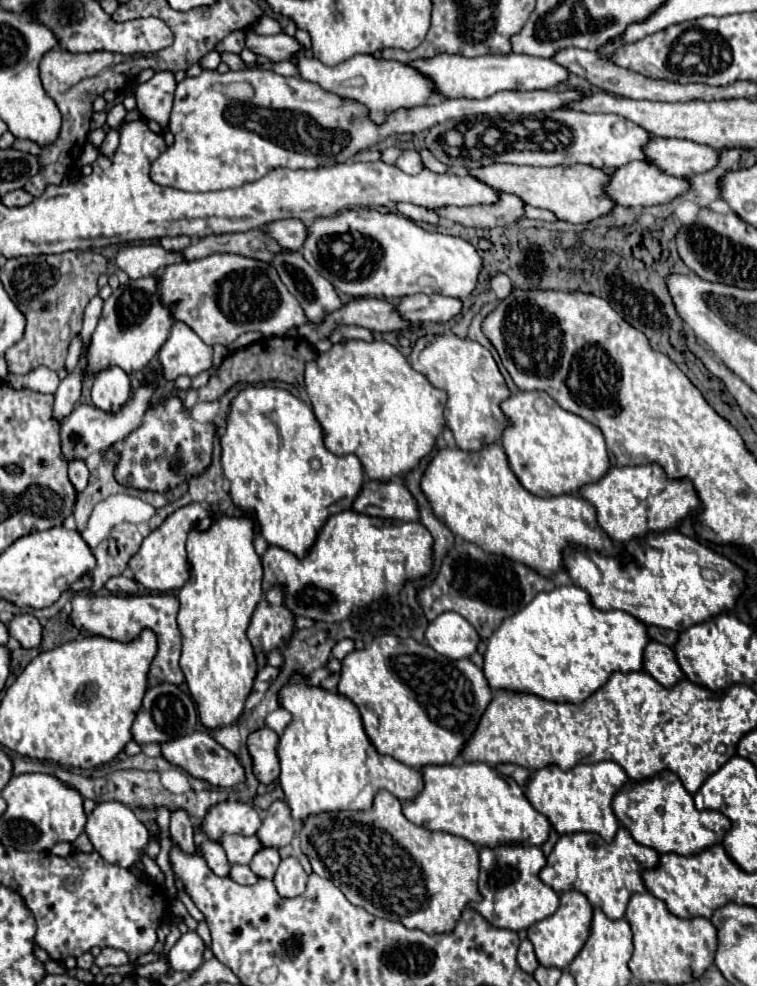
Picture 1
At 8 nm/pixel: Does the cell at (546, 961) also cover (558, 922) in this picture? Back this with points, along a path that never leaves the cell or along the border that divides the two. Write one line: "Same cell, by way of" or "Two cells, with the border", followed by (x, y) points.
Same cell, by way of (546, 955), (554, 941)

